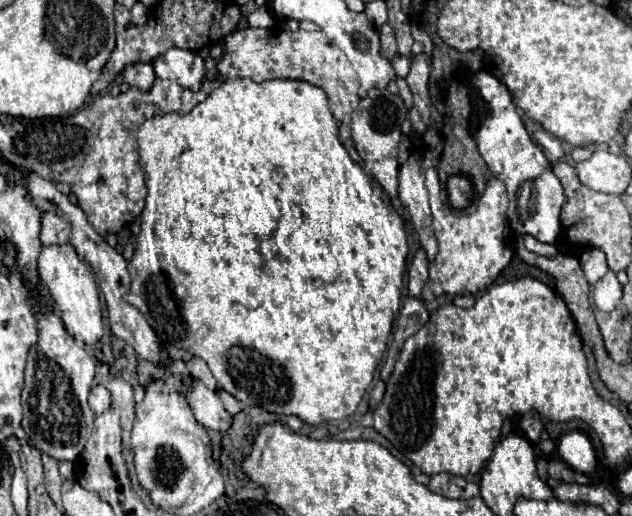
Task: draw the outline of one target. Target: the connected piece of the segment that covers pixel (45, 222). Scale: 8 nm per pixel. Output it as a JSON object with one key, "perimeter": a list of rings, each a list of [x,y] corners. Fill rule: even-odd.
{"perimeter":[[[46,211],[42,215],[42,233],[40,233],[40,241],[42,245],[60,245],[60,243],[68,243],[70,239],[70,223],[60,217],[54,211]]]}

